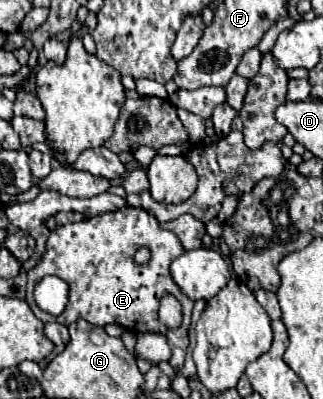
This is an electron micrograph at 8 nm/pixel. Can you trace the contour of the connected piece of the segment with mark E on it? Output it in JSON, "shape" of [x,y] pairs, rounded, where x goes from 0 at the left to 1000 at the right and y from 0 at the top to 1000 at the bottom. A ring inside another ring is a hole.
{"shape":[[[381,519],[350,534],[300,539],[282,549],[257,549],[245,559],[207,559],[158,579],[146,599],[139,634],[127,639],[121,659],[84,679],[84,764],[108,784],[115,799],[133,810],[176,805],[189,815],[214,815],[238,799],[263,799],[300,820],[325,820],[337,810],[375,815],[387,825],[412,825],[418,835],[498,835],[523,850],[536,875],[529,920],[542,930],[560,925],[579,875],[579,825],[591,805],[598,754],[573,744],[554,719],[536,709],[523,689],[523,664],[536,649],[567,639],[573,624],[548,589],[505,574],[492,554],[461,539],[449,524],[430,519]],[[430,619],[467,624],[467,649],[455,664],[418,664],[412,639]],[[176,689],[214,714],[214,759],[183,794],[164,794],[127,779],[102,754],[108,714],[146,694]],[[505,739],[536,739],[560,759],[567,810],[548,825],[523,825],[492,805],[492,759]]]}

